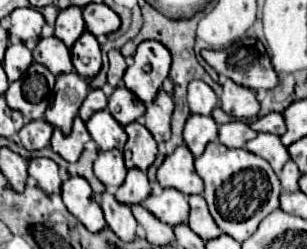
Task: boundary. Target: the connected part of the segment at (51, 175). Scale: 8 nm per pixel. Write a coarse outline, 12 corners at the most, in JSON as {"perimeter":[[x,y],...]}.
{"perimeter":[[46,157],[28,159],[28,175],[48,195],[60,193],[58,165]]}

